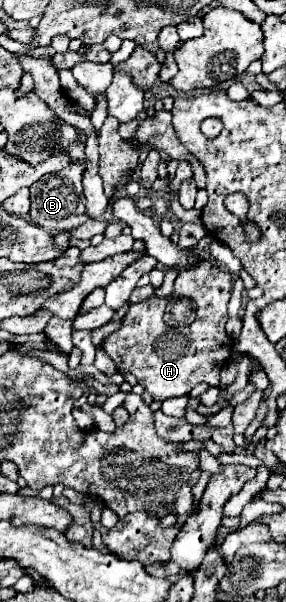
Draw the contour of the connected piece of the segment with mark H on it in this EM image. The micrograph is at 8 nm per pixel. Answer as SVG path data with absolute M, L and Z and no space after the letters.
M200 260L196 268L184 268L184 272L178 274L172 292L172 298L188 298L196 306L194 324L186 328L166 326L162 318L170 300L152 296L128 308L120 328L102 342L102 348L114 360L118 370L132 372L138 378L138 384L144 386L156 402L172 396L184 396L200 382L218 386L220 368L230 360L232 348L232 340L224 332L230 288L232 276L228 270L214 268L212 260Z

